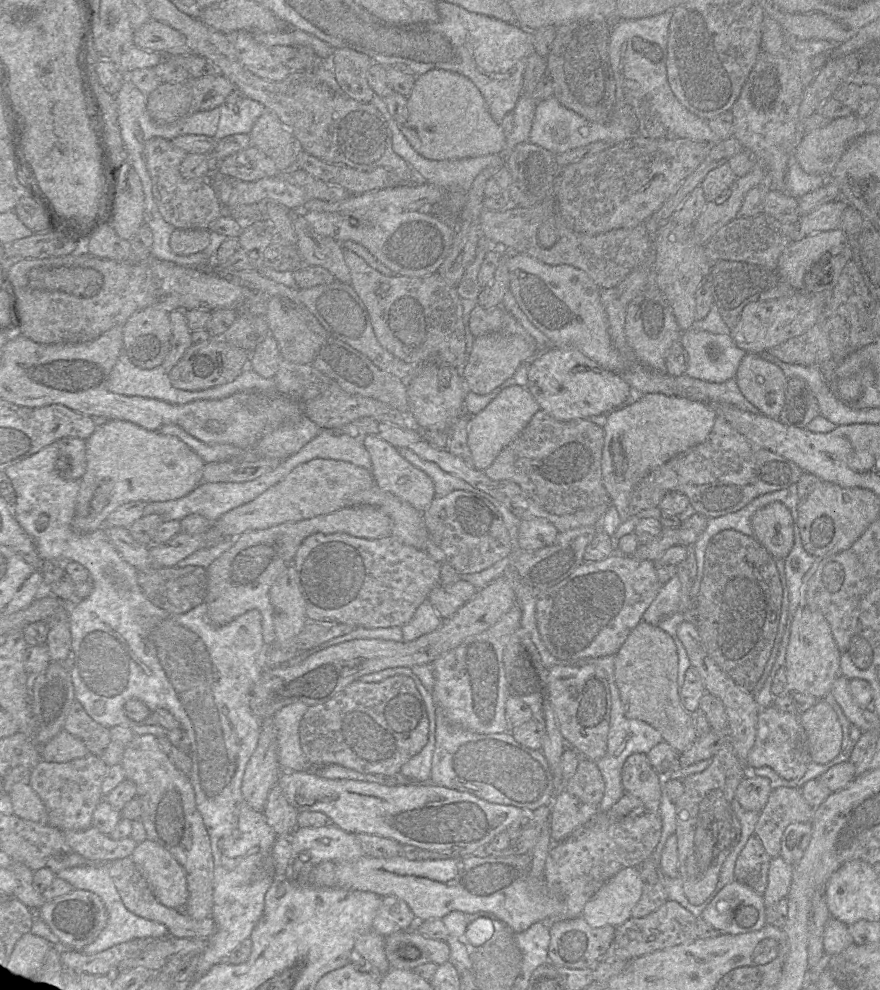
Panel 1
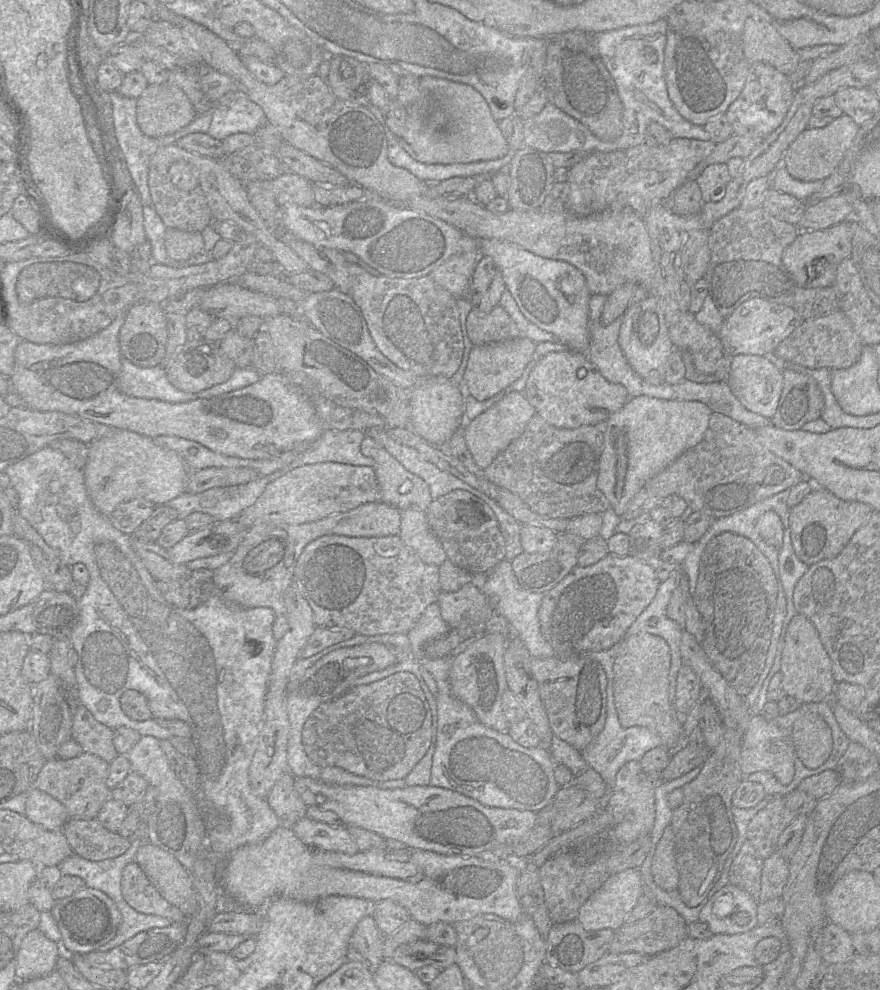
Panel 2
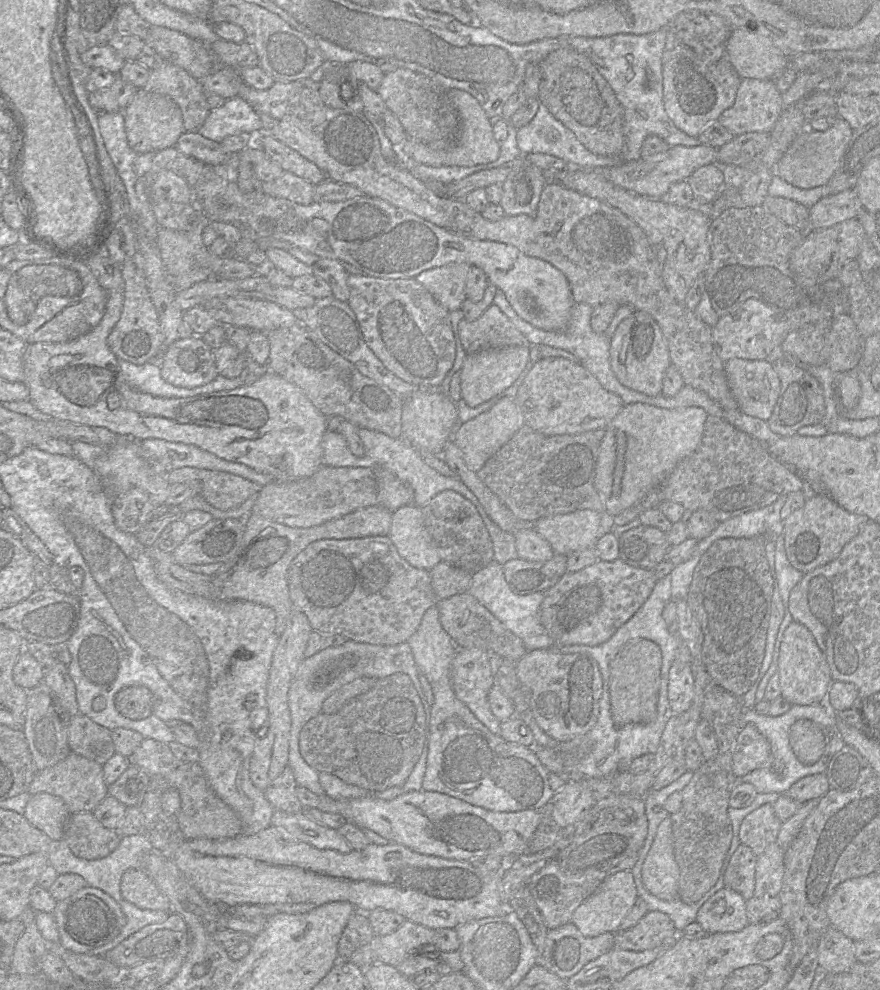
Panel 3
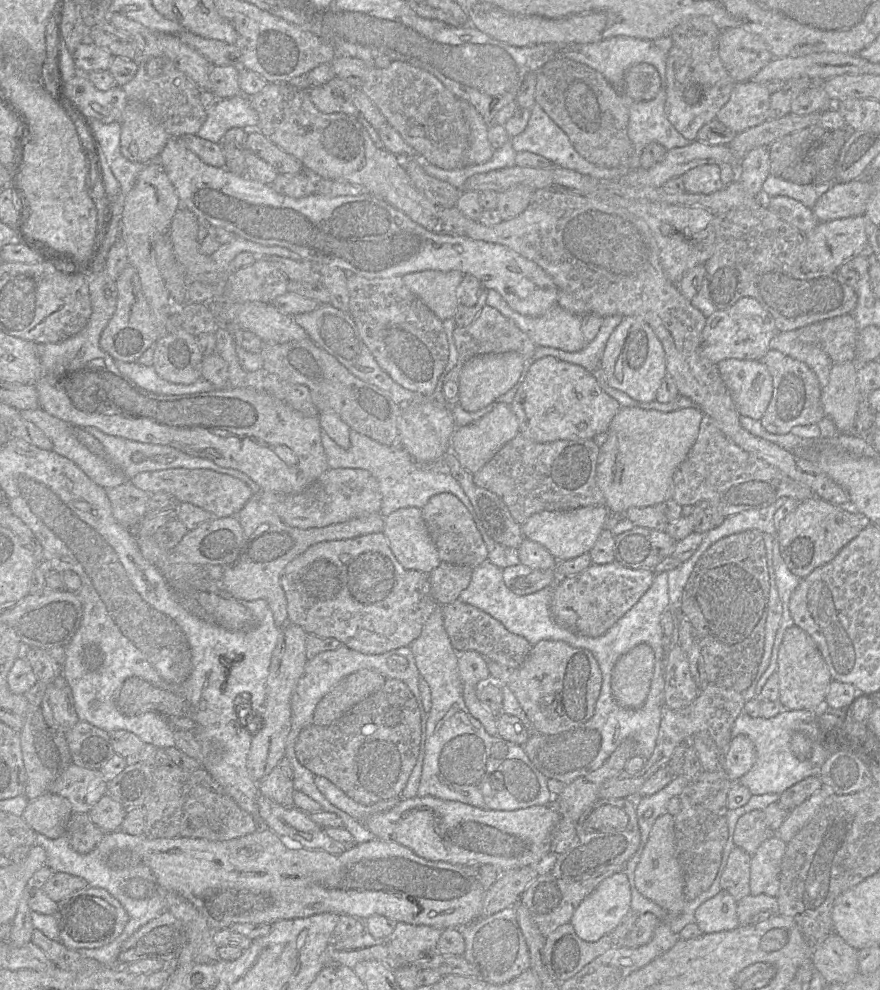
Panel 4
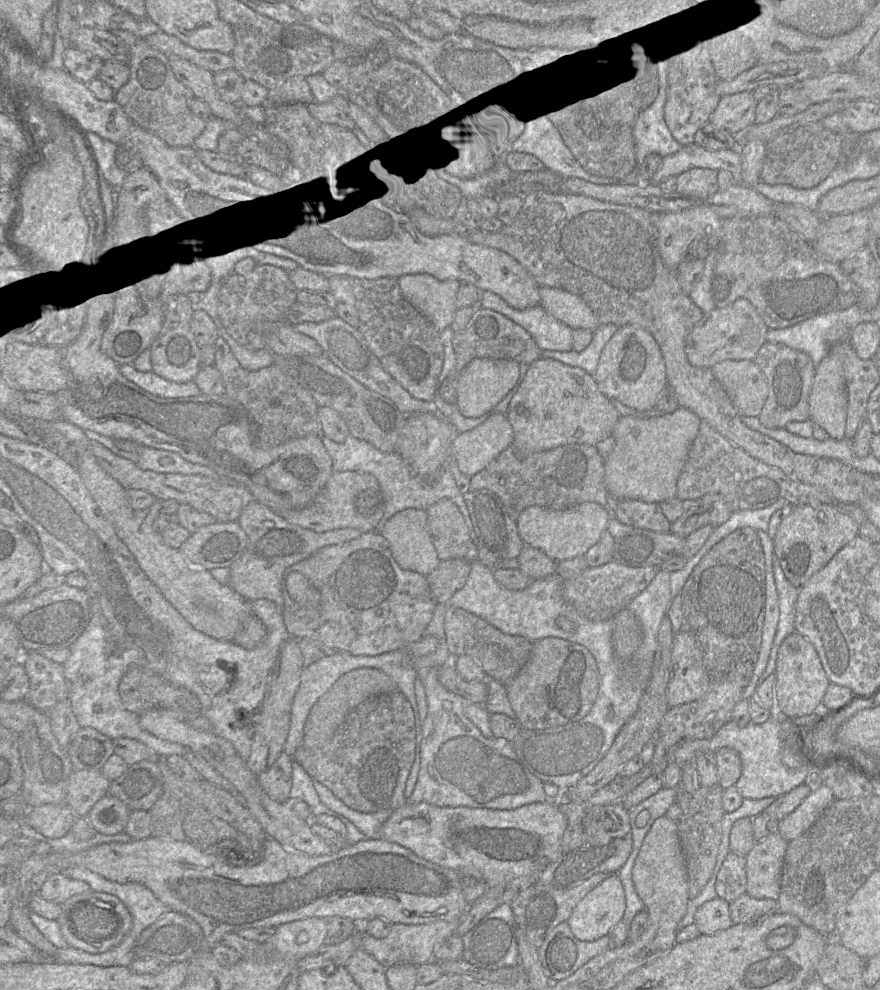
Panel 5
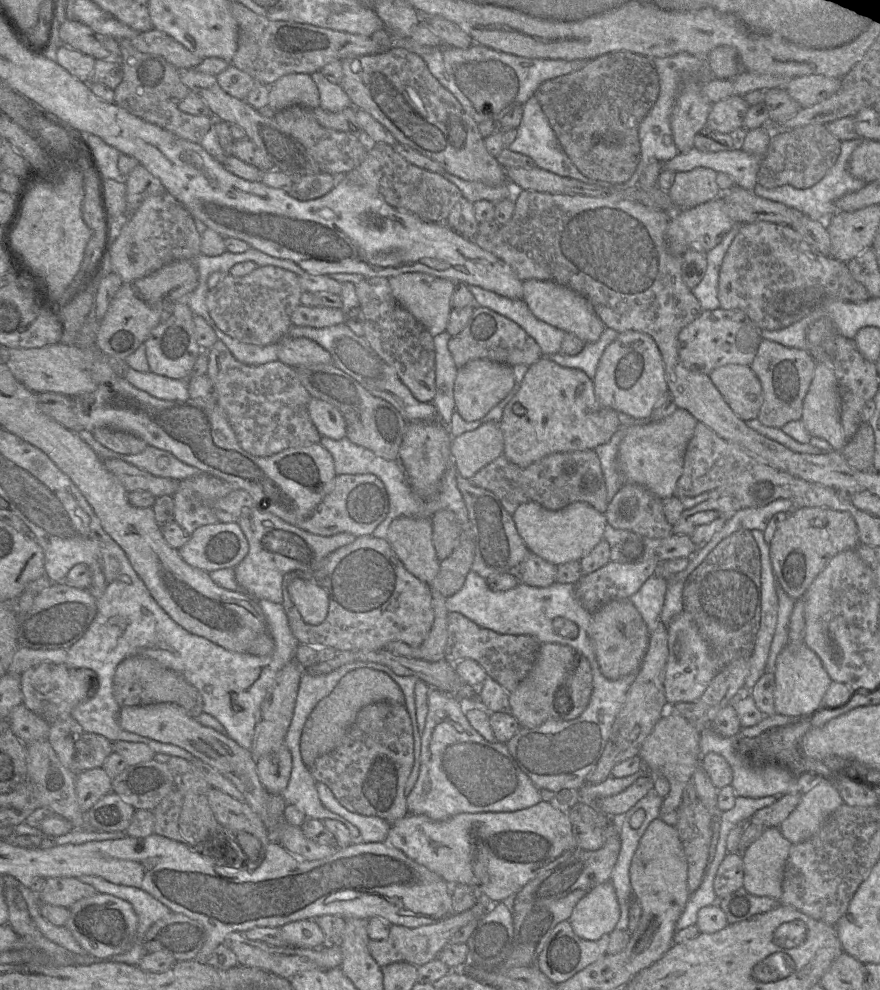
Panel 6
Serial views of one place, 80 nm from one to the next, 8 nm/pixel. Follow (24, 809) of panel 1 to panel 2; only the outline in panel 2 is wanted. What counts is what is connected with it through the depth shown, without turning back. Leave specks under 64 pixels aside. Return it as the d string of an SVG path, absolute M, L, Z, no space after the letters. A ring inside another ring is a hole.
M35 787L27 791L24 815L34 824L49 831L60 831L69 815L58 800Z

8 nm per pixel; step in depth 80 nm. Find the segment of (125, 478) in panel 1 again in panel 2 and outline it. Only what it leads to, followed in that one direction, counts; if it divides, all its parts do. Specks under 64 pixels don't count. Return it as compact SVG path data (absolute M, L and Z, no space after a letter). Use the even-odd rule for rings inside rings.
M117 429L89 444L84 477L91 501L110 517L120 503L135 498L146 499L156 506L165 505L186 492L192 472L176 451L156 445L150 437Z

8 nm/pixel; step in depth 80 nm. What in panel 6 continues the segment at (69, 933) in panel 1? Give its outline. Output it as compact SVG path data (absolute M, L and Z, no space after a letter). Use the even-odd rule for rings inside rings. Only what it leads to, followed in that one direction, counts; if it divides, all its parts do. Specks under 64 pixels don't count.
M96 893L76 901L69 908L65 927L70 931L85 953L107 960L128 951L136 941L138 917L132 905L111 894Z

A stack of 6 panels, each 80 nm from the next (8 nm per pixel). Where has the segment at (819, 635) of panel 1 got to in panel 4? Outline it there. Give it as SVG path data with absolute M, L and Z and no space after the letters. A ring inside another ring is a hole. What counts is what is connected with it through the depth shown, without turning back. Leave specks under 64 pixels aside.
M793 625L785 630L777 655L779 698L784 709L819 710L832 681L827 665L811 636Z

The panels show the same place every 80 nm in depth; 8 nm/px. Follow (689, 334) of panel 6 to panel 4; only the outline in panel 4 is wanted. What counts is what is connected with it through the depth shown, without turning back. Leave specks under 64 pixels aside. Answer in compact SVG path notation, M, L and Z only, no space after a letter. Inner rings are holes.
M744 297L731 308L716 310L706 318L701 337L701 355L714 364L726 359L762 361L770 349L770 341L777 333L772 315L755 299Z

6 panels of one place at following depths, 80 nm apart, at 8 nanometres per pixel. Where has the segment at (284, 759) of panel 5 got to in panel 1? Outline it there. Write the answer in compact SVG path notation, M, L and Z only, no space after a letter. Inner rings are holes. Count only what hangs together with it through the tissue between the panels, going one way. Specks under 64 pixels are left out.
M278 784L268 795L264 815L277 836L290 834L298 827L299 811L288 802Z

